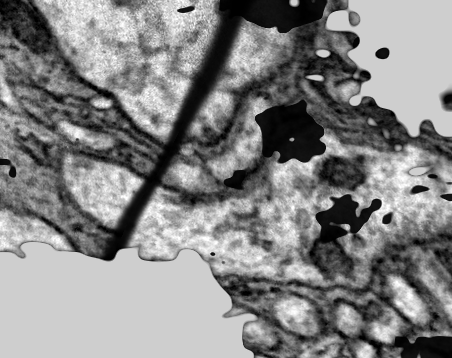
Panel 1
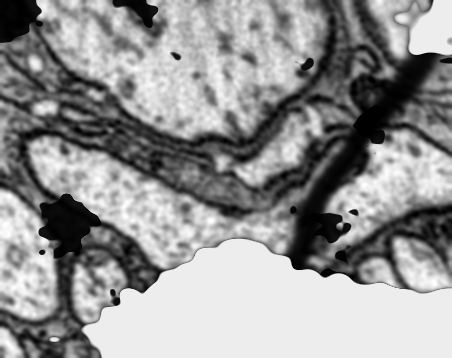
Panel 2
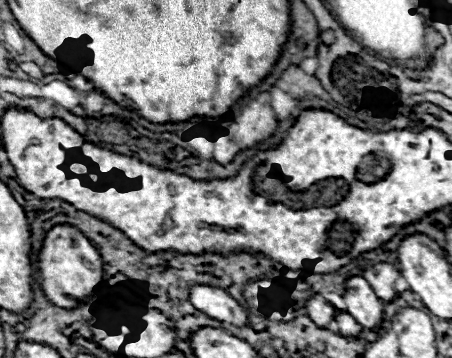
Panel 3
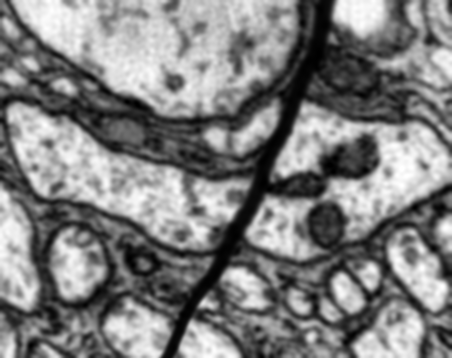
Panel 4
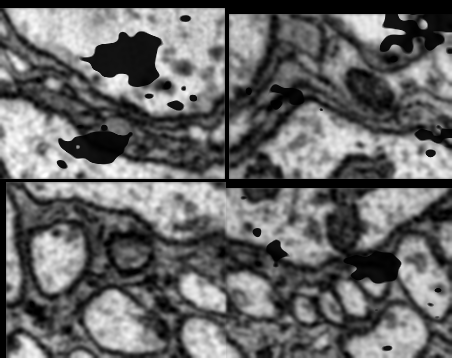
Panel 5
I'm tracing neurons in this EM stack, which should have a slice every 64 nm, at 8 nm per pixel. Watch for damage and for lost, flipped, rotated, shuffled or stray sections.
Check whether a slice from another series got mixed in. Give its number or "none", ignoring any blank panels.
none

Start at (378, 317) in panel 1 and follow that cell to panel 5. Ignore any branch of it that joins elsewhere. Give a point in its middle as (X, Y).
(357, 304)

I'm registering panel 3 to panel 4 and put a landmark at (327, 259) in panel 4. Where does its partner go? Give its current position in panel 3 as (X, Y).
(341, 264)

